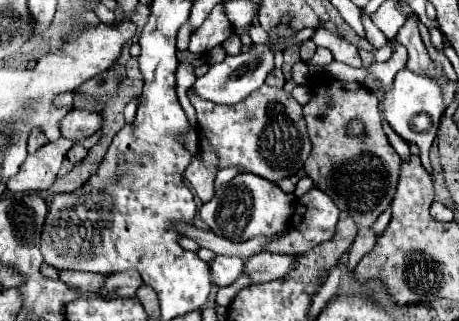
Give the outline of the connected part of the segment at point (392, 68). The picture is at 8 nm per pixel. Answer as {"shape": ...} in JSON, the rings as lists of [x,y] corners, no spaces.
{"shape":[[[390,39],[390,43],[394,45],[394,53],[392,57],[386,61],[386,63],[374,63],[370,65],[370,77],[364,81],[366,87],[372,87],[372,85],[378,85],[380,89],[388,91],[392,87],[392,81],[394,81],[394,75],[406,67],[406,61],[408,61],[408,53],[406,53],[406,47],[400,45],[396,39]]]}

